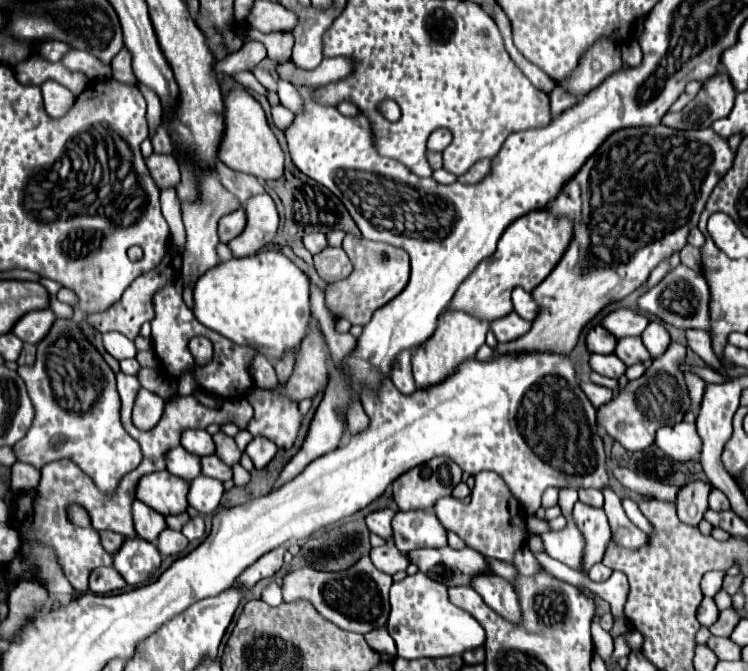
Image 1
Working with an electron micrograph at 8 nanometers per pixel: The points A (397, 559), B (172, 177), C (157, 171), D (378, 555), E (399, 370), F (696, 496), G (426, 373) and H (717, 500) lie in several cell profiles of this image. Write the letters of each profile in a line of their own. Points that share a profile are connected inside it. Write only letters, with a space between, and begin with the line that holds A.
A D
B C
E
F
G
H

